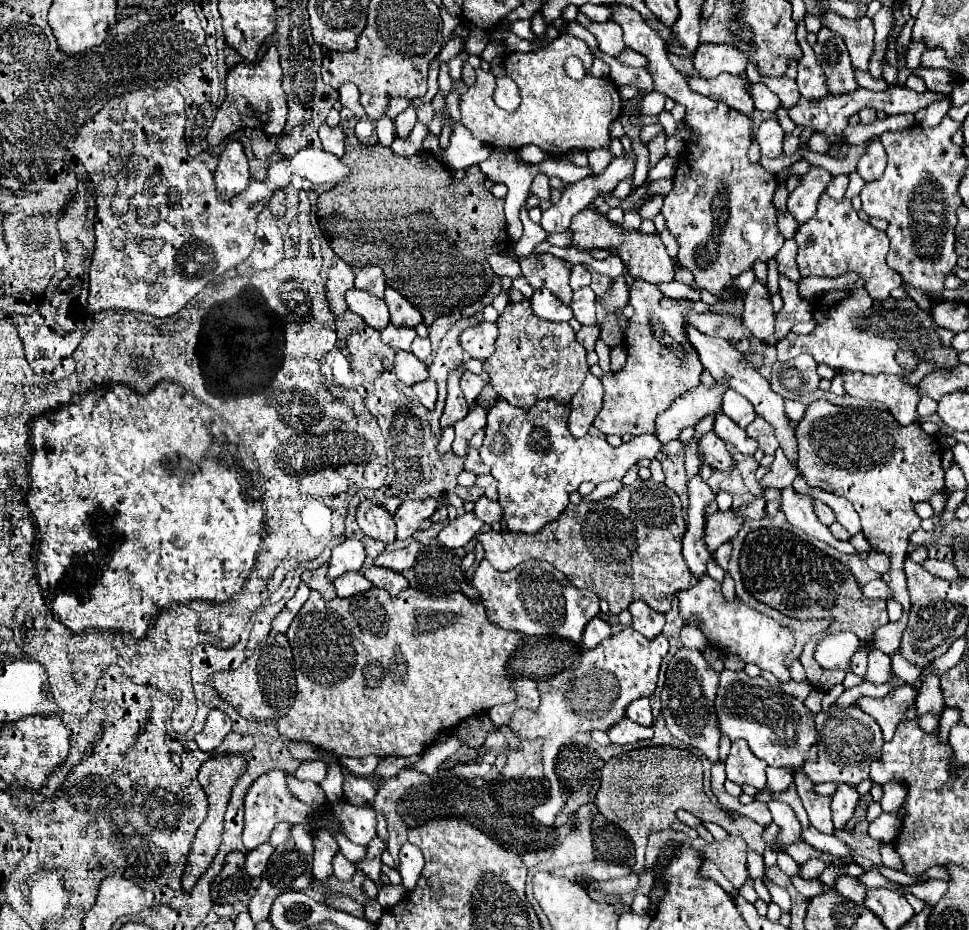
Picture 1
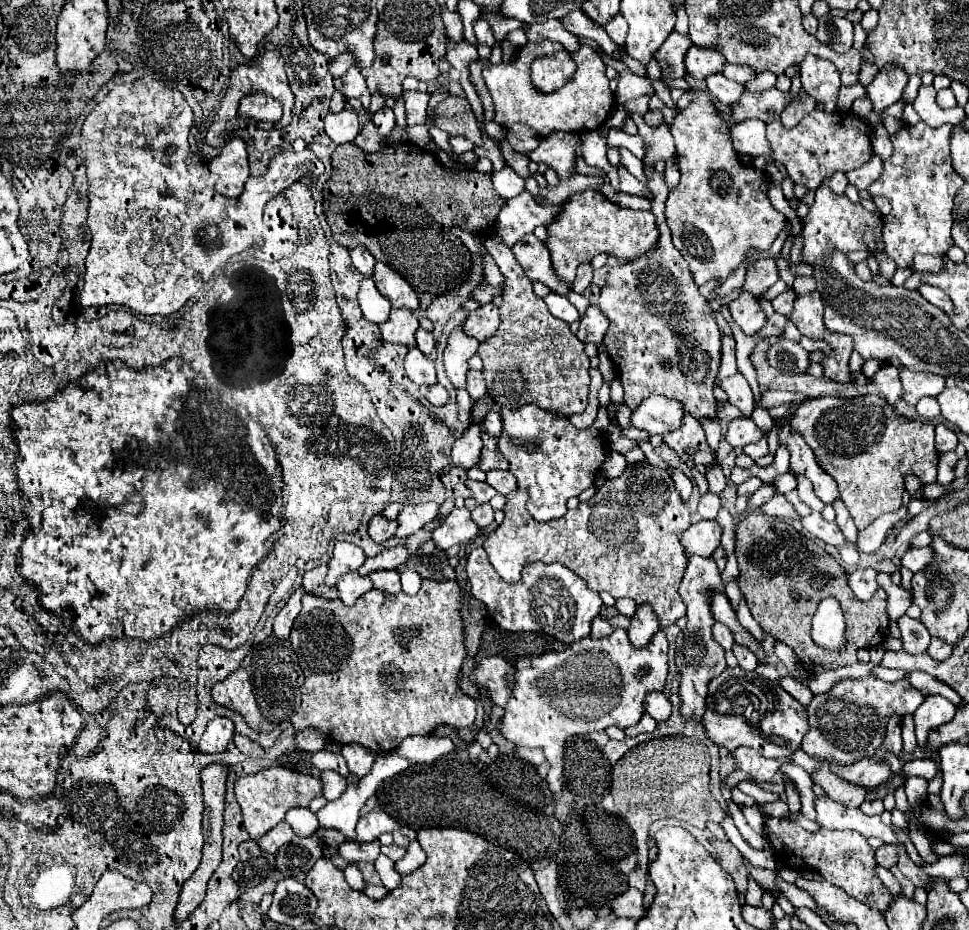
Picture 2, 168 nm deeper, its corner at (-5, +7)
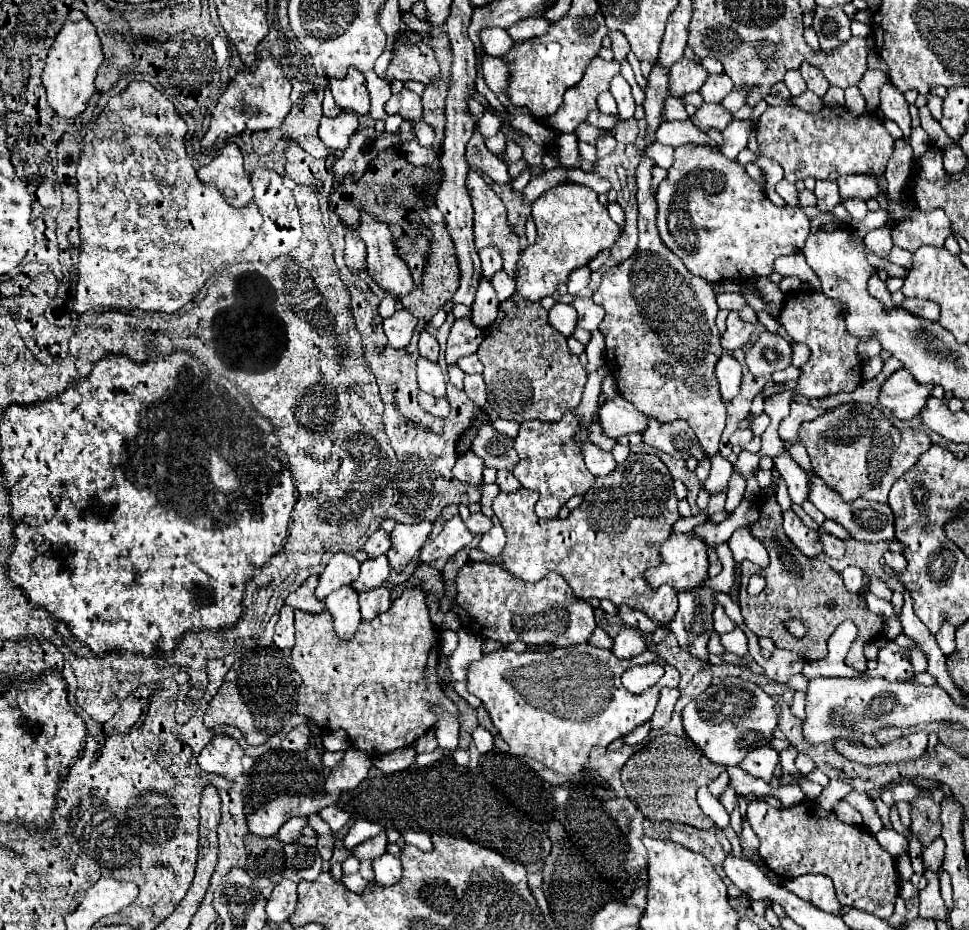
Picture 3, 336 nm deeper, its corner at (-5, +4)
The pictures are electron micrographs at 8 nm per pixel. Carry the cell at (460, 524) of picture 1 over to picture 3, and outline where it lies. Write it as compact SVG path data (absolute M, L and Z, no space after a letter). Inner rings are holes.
M454 516L452 520L446 522L444 530L434 540L426 542L426 546L438 546L438 558L450 558L460 548L468 546L472 542L472 538L474 538L474 534L470 534L464 520L460 516Z

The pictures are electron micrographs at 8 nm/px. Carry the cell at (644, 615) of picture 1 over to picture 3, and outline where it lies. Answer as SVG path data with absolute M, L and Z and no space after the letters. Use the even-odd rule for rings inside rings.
M622 628L614 638L614 654L618 658L634 658L648 648L646 636L640 628Z

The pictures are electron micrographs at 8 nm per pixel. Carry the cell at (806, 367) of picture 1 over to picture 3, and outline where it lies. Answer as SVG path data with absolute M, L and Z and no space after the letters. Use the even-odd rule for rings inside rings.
M762 332L756 344L746 352L746 366L754 376L770 378L776 370L788 368L792 362L792 346L780 336Z

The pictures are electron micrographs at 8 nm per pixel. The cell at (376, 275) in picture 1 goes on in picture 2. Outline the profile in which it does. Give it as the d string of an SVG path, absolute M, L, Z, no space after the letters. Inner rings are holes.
M358 245L356 249L350 251L350 259L352 259L352 265L364 275L364 277L372 277L374 273L374 257L372 253L364 247L364 245Z

